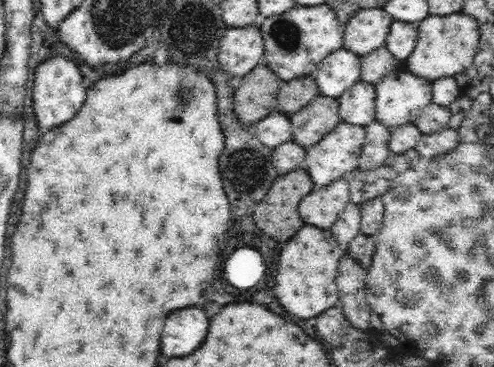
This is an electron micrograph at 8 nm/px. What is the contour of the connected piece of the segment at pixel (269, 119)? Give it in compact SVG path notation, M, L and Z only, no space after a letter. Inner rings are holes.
M276 111L276 113L267 115L257 121L250 132L266 147L273 149L277 145L290 142L293 139L289 116L284 111Z

